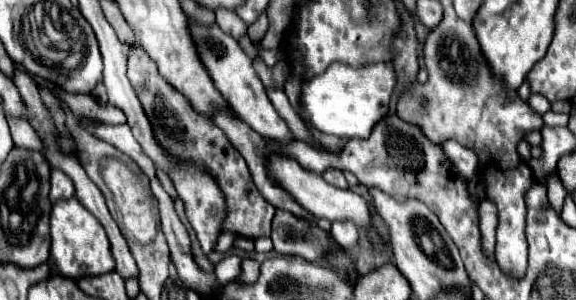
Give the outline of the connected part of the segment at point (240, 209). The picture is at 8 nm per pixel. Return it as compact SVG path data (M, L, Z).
M138 44L124 46L124 48L126 48L126 58L128 58L130 84L136 96L140 98L144 112L148 114L158 134L156 138L160 138L160 144L172 156L208 166L208 170L212 172L212 176L216 176L220 188L224 190L226 200L228 200L228 218L224 220L224 230L238 232L240 236L246 236L246 238L268 236L276 208L268 200L264 200L264 196L254 186L250 168L246 160L240 156L240 152L228 142L226 134L208 116L196 114L188 98L180 94L166 78L162 78L156 62Z

